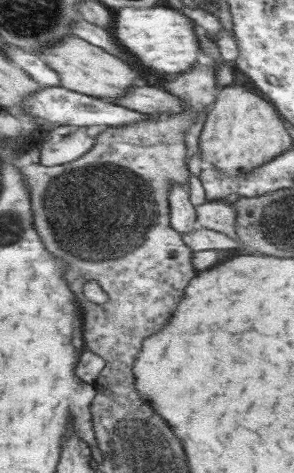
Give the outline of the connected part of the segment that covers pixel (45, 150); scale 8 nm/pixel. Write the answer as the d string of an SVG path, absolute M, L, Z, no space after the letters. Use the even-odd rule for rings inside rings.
M85 128L80 129L73 135L67 135L65 139L57 143L46 143L40 150L40 162L49 167L68 164L81 159L89 153L96 144L97 139L89 137Z

